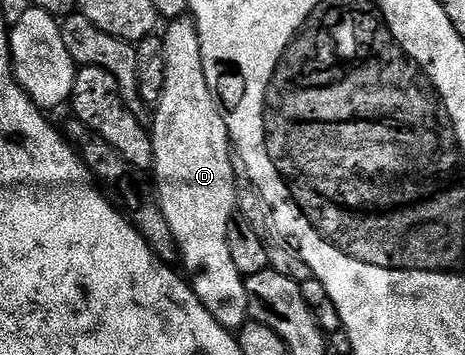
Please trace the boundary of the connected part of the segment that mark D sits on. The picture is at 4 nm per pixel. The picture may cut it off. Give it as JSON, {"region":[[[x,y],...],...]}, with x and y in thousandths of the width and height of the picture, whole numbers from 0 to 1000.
{"region":[[[396,45],[366,56],[357,70],[363,73],[357,76],[355,93],[351,90],[351,113],[355,118],[355,231],[351,234],[346,276],[340,279],[333,299],[333,315],[325,330],[325,372],[329,380],[329,470],[325,496],[329,496],[331,510],[327,510],[327,518],[333,524],[338,575],[346,580],[346,594],[359,623],[359,639],[372,665],[372,682],[381,690],[387,744],[398,744],[400,761],[396,758],[396,766],[402,772],[404,789],[413,800],[419,831],[432,845],[437,865],[445,865],[445,876],[454,876],[458,896],[465,899],[480,924],[495,932],[510,932],[516,930],[518,918],[525,915],[529,904],[538,901],[538,887],[527,794],[514,763],[514,752],[505,752],[503,735],[497,732],[497,696],[488,696],[488,639],[492,637],[492,620],[505,608],[505,580],[514,566],[514,541],[510,544],[508,527],[501,524],[501,454],[505,465],[505,442],[497,428],[492,361],[484,344],[482,315],[471,304],[469,287],[458,270],[458,259],[445,245],[445,223],[437,211],[437,166],[432,163],[428,87],[424,85],[422,68],[417,68],[404,45]]]}

